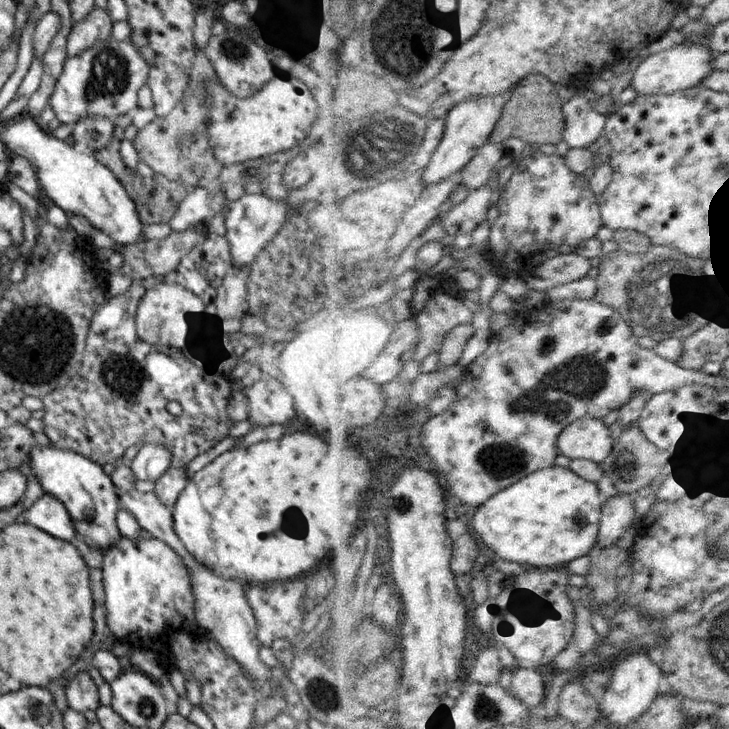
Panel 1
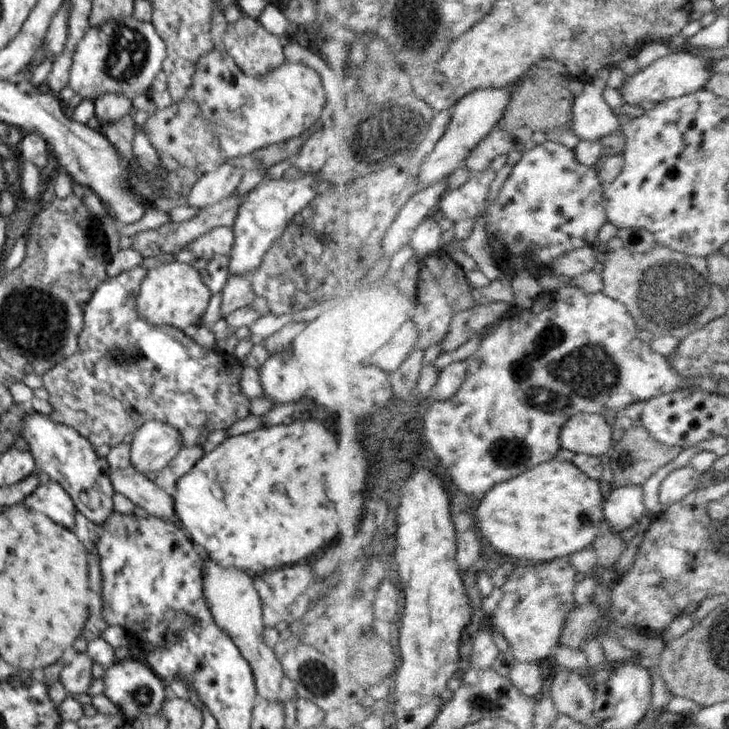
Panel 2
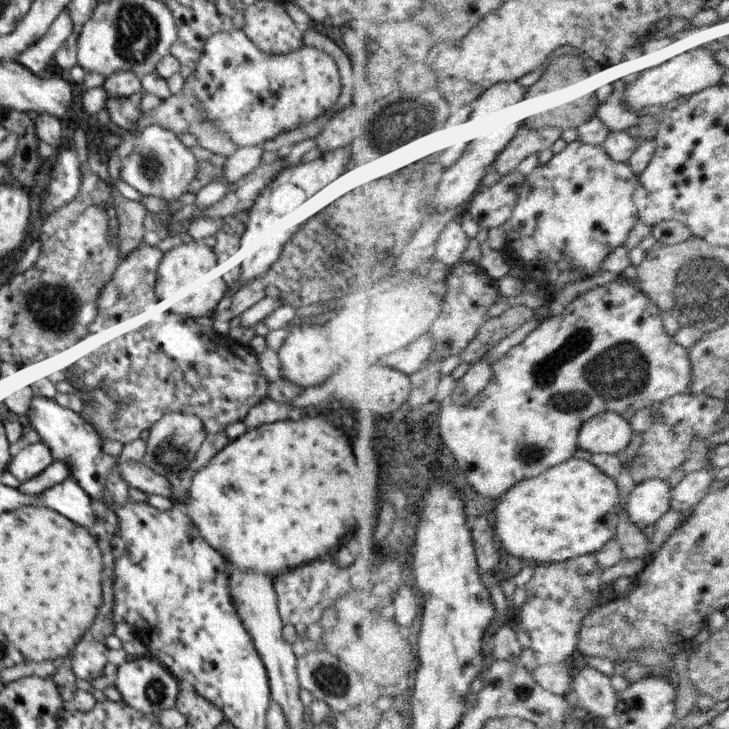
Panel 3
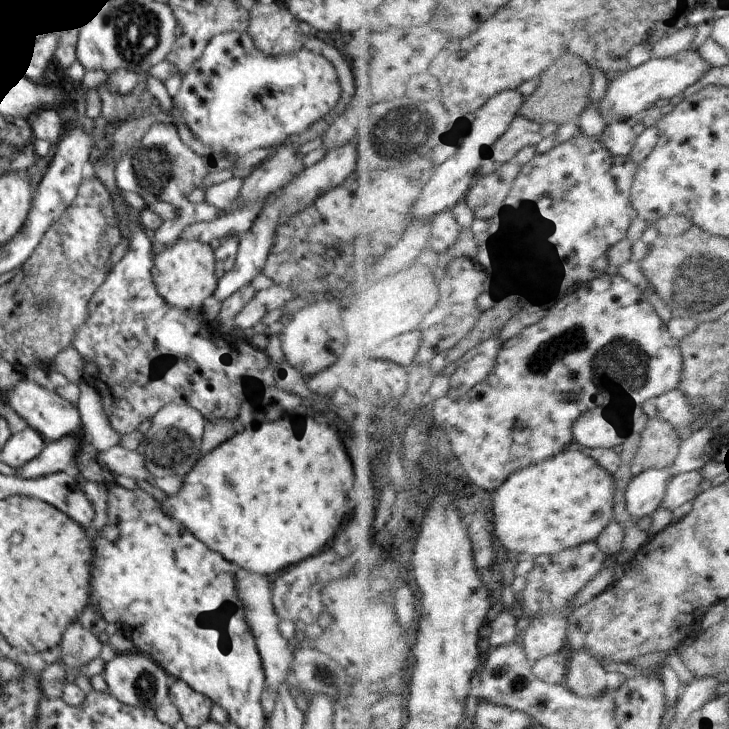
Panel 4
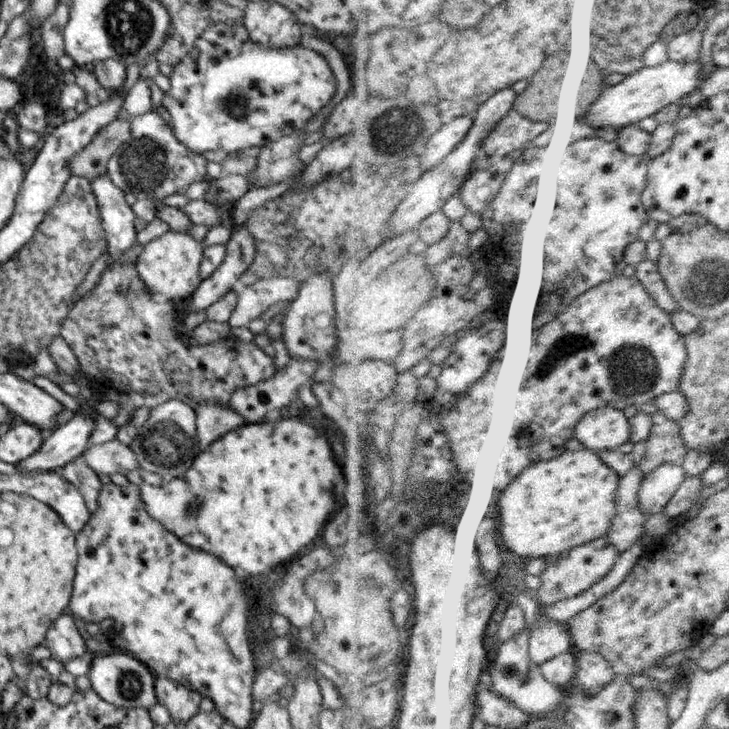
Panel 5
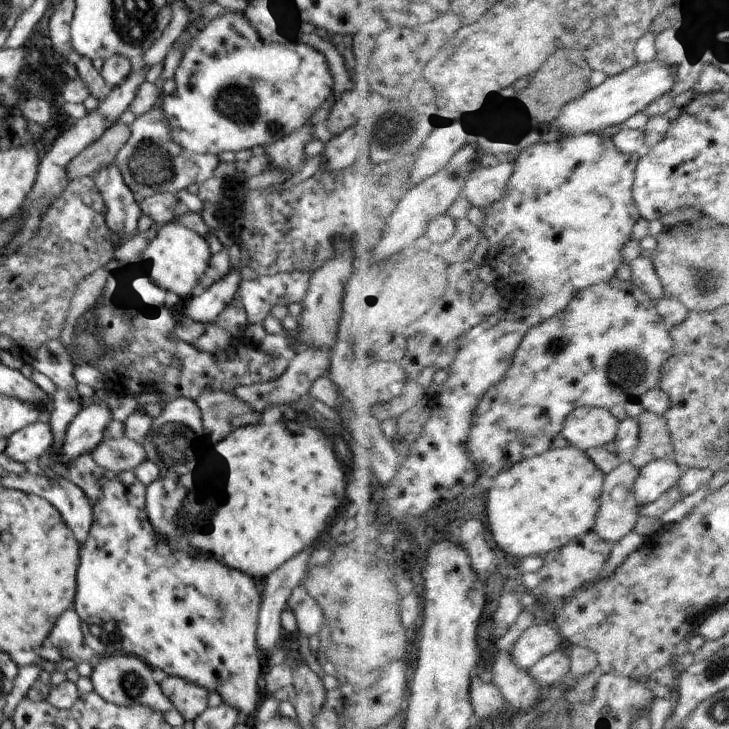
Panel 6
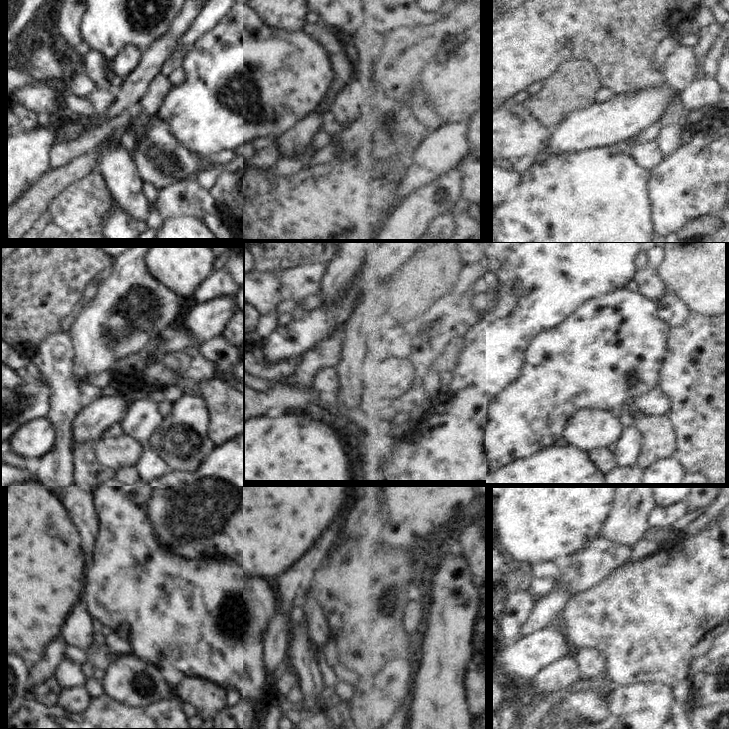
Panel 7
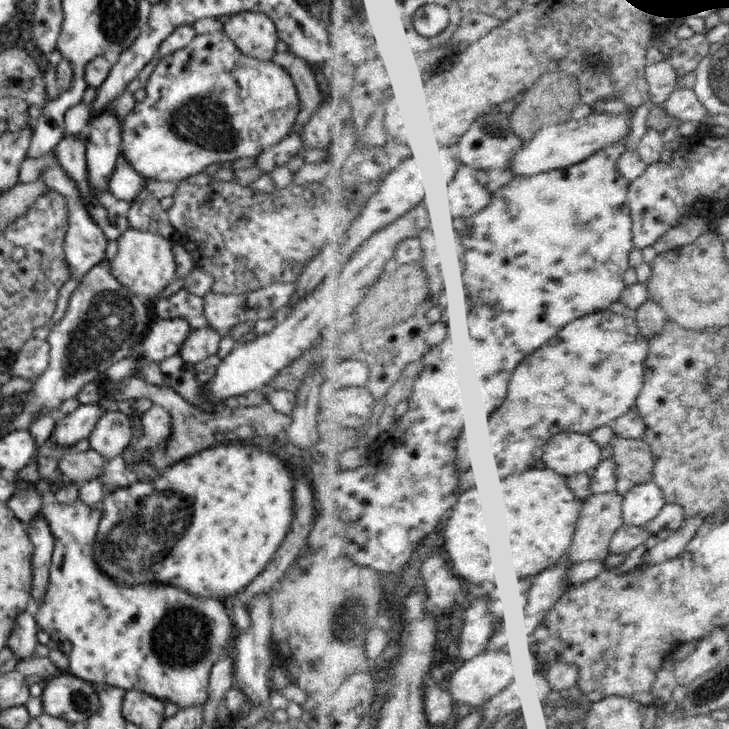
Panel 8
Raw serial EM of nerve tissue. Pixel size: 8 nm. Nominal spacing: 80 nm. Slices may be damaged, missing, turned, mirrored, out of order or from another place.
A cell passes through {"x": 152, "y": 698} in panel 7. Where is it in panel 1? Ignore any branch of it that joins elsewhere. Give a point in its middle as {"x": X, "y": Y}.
{"x": 140, "y": 700}

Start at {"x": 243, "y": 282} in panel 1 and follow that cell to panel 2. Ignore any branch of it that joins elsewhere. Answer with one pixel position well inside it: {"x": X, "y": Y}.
{"x": 238, "y": 293}

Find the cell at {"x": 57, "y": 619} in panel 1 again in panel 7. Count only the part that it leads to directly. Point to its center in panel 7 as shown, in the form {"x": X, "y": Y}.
{"x": 18, "y": 560}

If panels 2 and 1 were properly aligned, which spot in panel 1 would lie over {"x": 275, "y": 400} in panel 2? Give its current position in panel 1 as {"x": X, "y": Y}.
{"x": 262, "y": 412}

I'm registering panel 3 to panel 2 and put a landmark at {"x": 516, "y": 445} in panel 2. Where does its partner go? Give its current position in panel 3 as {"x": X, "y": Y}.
{"x": 536, "y": 447}

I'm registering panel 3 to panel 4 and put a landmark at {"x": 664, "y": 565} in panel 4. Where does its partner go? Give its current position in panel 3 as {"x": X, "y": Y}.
{"x": 668, "y": 573}

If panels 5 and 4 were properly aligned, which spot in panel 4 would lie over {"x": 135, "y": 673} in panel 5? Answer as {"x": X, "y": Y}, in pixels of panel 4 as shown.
{"x": 144, "y": 674}

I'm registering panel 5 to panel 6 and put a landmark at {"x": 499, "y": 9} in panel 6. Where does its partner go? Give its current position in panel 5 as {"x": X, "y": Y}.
{"x": 497, "y": 9}

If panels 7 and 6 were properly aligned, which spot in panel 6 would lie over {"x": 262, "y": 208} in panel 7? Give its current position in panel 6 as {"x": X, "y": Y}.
{"x": 261, "y": 209}

